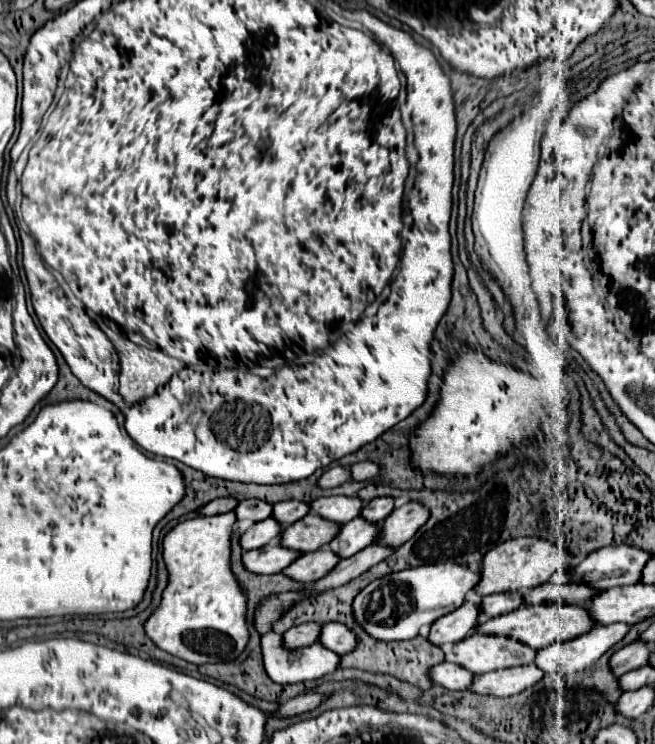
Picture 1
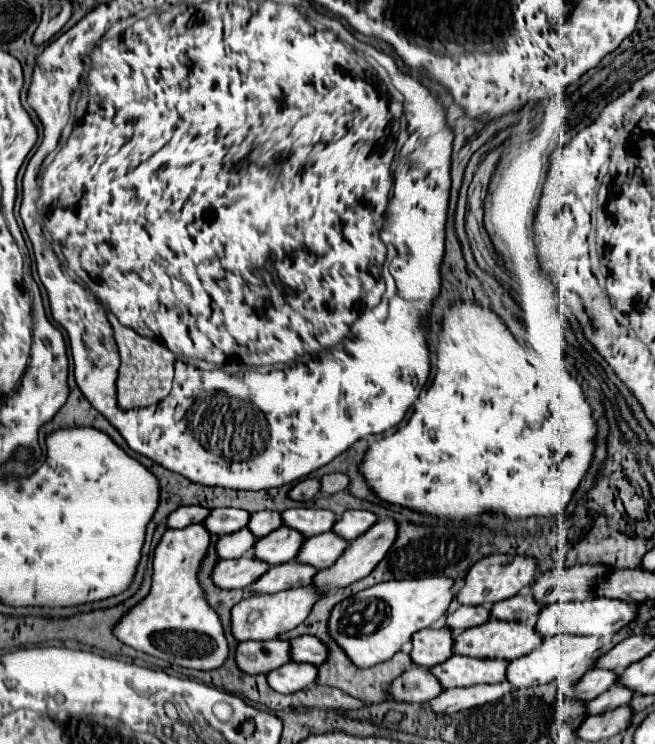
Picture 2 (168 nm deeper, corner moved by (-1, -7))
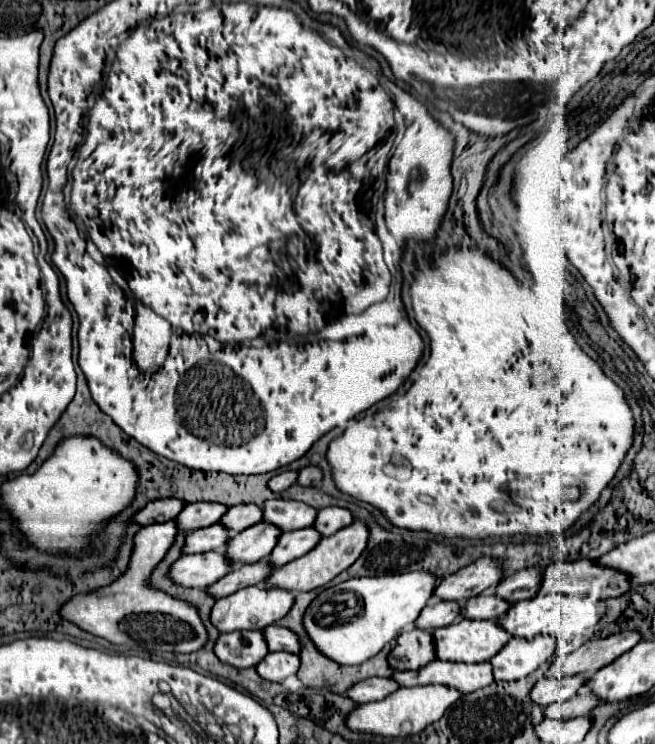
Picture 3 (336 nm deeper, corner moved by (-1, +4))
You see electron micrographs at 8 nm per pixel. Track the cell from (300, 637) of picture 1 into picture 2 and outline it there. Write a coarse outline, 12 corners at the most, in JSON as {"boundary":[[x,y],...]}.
{"boundary":[[244,641],[236,661],[244,673],[270,673],[292,661],[290,641]]}

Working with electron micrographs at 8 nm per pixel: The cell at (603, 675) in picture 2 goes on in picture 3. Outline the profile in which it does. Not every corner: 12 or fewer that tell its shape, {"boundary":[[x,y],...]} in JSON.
{"boundary":[[580,676],[542,678],[528,698],[540,706],[570,700],[584,686]]}

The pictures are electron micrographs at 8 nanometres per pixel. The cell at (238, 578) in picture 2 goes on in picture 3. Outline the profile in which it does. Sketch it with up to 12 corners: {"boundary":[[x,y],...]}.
{"boundary":[[224,552],[180,556],[168,578],[184,588],[206,588],[232,566]]}

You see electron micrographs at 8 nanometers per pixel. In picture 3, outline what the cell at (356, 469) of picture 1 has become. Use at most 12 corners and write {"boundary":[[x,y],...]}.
{"boundary":[[316,466],[298,472],[296,484],[320,486],[322,472]]}

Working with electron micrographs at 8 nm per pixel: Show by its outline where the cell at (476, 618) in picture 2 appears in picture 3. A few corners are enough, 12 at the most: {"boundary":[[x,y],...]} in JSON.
{"boundary":[[430,602],[414,626],[430,632],[460,616],[458,602]]}

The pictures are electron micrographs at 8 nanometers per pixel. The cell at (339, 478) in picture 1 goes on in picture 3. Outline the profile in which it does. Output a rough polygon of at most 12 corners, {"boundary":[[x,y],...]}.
{"boundary":[[280,472],[268,480],[274,494],[296,482],[296,472]]}

